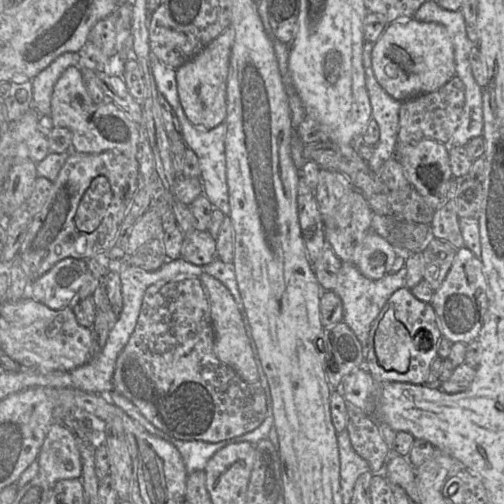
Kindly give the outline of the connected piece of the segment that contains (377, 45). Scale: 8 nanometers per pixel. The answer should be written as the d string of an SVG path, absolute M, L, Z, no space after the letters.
M414 17L387 25L374 43L372 68L383 90L397 101L431 93L455 76L454 47L447 29L438 23L421 22Z

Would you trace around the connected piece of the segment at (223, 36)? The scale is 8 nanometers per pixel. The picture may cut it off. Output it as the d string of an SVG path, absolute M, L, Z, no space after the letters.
M228 26L199 53L176 69L177 91L189 122L201 129L212 129L225 122L227 81L235 31Z

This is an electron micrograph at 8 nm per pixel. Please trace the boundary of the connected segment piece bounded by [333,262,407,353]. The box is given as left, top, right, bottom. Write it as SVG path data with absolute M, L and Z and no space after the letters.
M342 262L333 292L336 293L342 301L343 322L345 322L354 332L364 348L364 353L366 351L369 333L373 322L391 295L405 286L406 275L407 269L405 266L398 272L389 273L379 280L371 280L363 276L353 263Z

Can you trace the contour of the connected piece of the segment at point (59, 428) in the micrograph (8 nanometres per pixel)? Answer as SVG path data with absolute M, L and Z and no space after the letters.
M58 422L49 428L37 462L38 474L51 486L59 480L77 479L82 475L82 461L76 438L69 428Z

